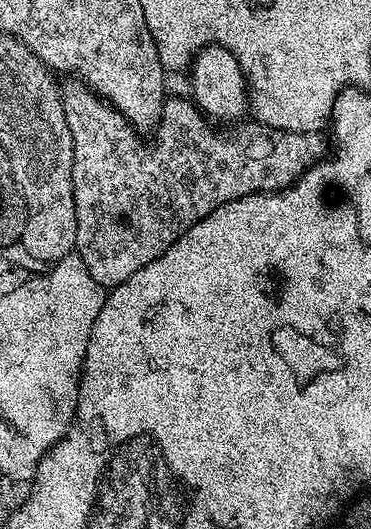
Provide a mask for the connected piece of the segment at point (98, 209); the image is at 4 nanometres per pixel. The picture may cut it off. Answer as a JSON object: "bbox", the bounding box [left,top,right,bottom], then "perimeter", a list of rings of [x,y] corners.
{"bbox":[61,80,327,288],"perimeter":[[[76,80],[70,83],[61,91],[61,103],[67,128],[71,128],[73,145],[71,180],[77,221],[75,252],[83,260],[87,272],[91,272],[103,288],[118,286],[123,284],[123,280],[135,276],[139,268],[163,256],[163,252],[167,252],[167,248],[171,248],[183,232],[193,230],[199,220],[215,212],[215,208],[243,196],[288,190],[305,171],[322,161],[327,154],[324,133],[300,134],[276,130],[256,120],[241,124],[246,126],[238,125],[238,130],[230,138],[220,138],[188,97],[173,96],[166,97],[161,121],[155,130],[157,143],[144,146],[137,139],[140,137],[138,131],[133,129],[133,123],[118,110],[114,110],[105,99],[97,97],[85,83]]]}

